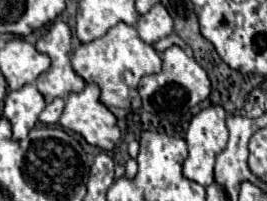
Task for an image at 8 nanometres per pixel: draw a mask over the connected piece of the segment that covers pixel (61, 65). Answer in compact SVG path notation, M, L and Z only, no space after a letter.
M55 21L45 37L39 37L37 51L51 59L51 67L35 81L45 101L67 97L69 93L81 93L85 81L71 67L71 29L63 21Z

